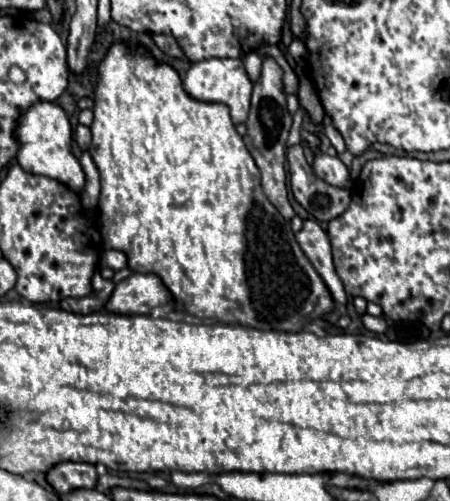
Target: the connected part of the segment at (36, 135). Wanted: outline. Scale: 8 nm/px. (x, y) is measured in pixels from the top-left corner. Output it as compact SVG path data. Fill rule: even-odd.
M34 103L18 121L16 137L20 141L18 149L18 163L24 167L24 171L32 171L32 175L48 175L50 179L60 179L66 187L72 187L72 191L80 193L84 189L86 177L80 161L72 153L72 127L68 123L68 117L62 107L56 103Z

